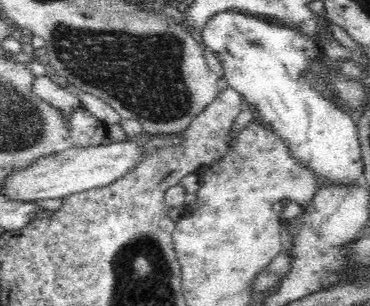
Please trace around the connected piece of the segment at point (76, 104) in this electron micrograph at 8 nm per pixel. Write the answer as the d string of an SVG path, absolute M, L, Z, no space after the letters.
M46 75L37 76L34 79L33 93L37 94L44 102L60 109L62 113L68 114L80 107L83 109L81 100L74 92L54 83L53 78L46 77Z

